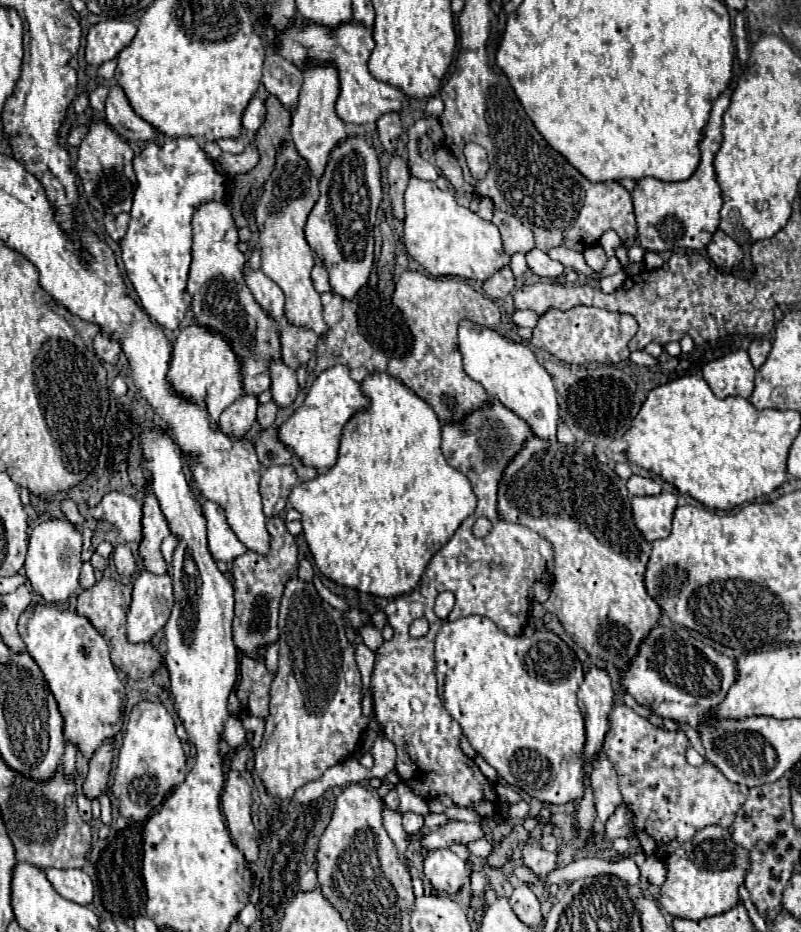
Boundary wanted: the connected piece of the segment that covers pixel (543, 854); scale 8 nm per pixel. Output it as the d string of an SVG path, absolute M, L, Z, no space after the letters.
M525 845L525 849L523 849L523 863L539 877L545 877L549 871L553 871L555 861L557 861L557 855L549 853L545 849L539 849L533 845Z

